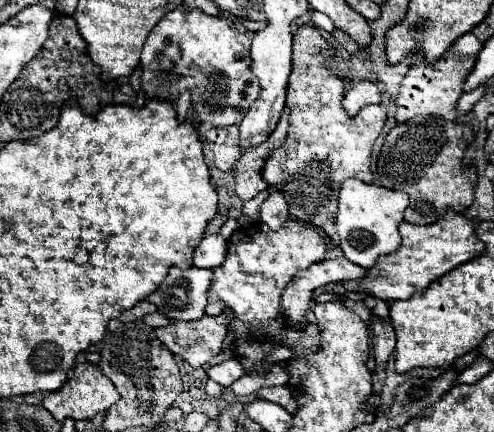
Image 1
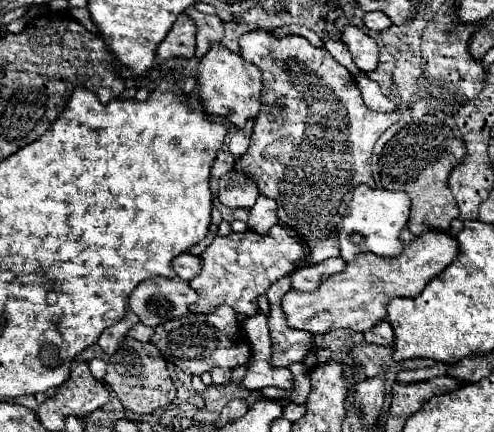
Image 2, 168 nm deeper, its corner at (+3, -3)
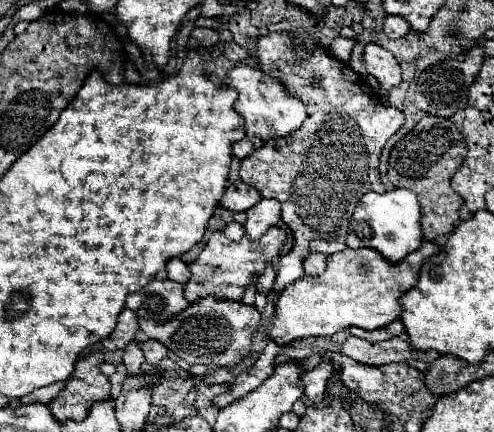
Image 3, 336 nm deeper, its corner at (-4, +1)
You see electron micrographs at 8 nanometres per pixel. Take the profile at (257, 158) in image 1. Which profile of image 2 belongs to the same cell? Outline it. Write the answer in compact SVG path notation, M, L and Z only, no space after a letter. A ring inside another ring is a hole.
M231 169L219 179L219 201L231 209L253 207L257 197L257 185L243 171Z

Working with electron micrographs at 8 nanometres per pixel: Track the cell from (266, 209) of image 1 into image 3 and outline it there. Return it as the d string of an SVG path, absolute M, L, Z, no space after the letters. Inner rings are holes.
M260 199L248 213L246 213L244 231L250 239L260 239L264 231L276 227L280 223L280 203L276 199Z

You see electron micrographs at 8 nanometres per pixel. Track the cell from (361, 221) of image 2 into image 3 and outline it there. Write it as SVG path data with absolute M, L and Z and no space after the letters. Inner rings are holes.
M392 189L382 195L368 191L358 201L346 235L346 245L350 249L360 249L360 247L376 249L390 263L400 263L408 253L416 251L422 245L422 241L424 235L420 225L420 203L410 189Z

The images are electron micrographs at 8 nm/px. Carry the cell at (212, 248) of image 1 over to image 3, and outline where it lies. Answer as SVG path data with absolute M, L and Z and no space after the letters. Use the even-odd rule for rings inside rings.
M178 257L170 259L166 263L166 273L168 273L168 279L170 281L176 281L176 283L186 283L190 279L190 271L188 271L188 265L184 261L180 261Z

